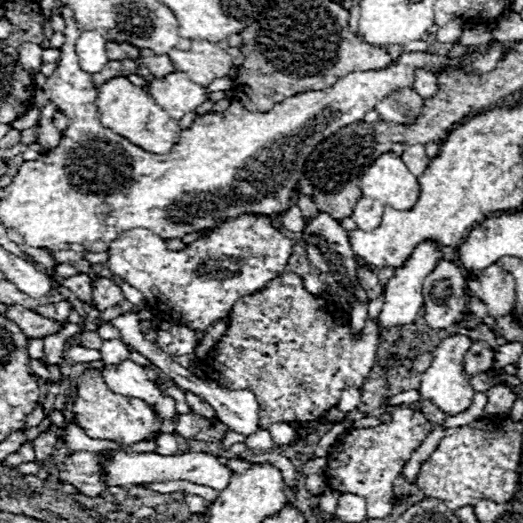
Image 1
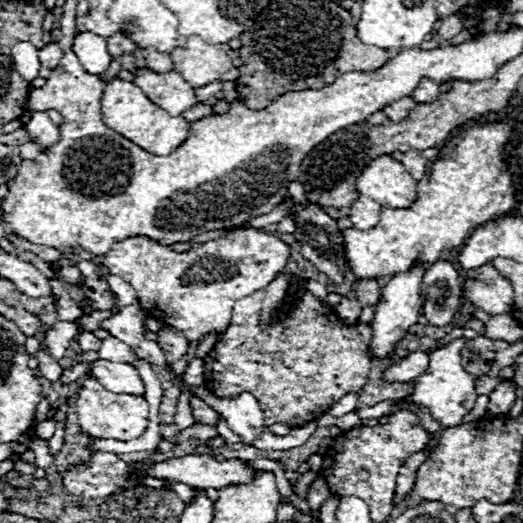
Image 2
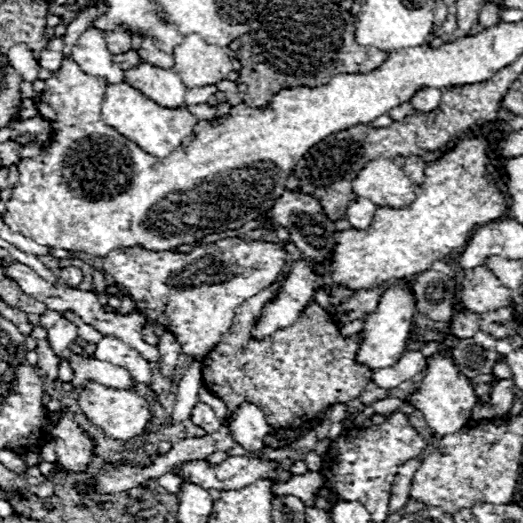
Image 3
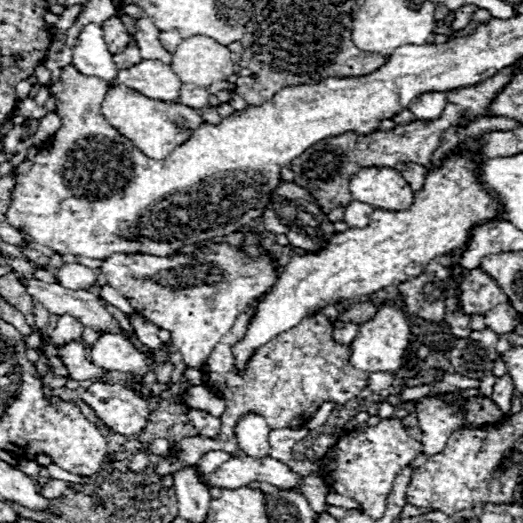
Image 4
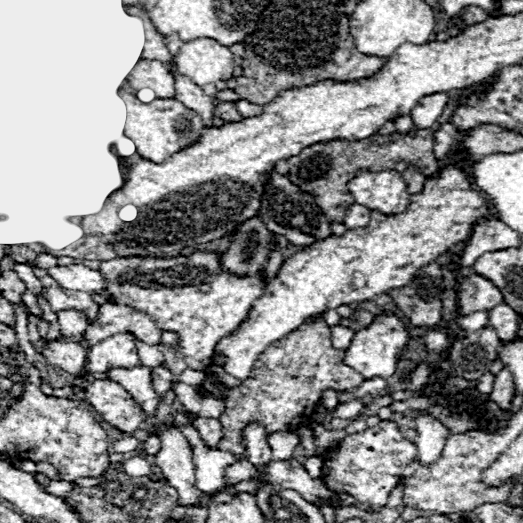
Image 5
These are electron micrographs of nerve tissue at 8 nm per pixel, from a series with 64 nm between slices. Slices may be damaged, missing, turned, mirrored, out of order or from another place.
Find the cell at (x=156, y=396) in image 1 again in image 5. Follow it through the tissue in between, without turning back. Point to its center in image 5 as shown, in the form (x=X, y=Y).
(x=71, y=357)

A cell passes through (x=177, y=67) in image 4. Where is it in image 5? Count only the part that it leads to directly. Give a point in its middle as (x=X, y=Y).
(x=205, y=62)

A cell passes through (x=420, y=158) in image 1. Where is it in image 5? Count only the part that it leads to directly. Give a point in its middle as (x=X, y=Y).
(x=415, y=179)

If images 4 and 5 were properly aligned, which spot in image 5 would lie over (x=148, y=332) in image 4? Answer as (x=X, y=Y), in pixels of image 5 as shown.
(x=148, y=332)

